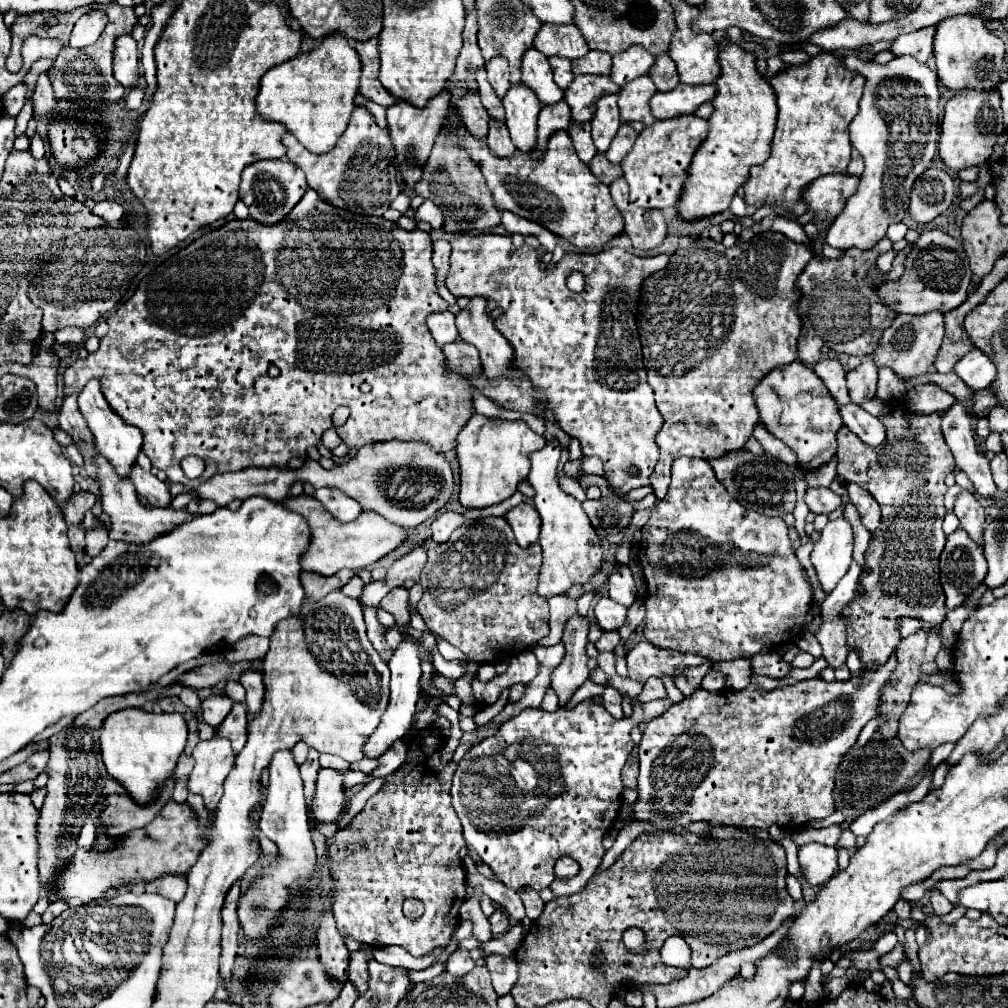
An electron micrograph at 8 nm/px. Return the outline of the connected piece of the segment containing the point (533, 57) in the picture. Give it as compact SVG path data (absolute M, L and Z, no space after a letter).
M529 49L523 57L523 83L533 89L539 97L541 105L555 105L563 99L563 89L559 89L553 81L553 73L549 61L537 49Z

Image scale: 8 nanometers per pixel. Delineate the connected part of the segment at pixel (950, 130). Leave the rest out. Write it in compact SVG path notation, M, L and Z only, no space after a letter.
M963 91L953 95L943 113L941 137L939 137L939 157L947 169L959 173L967 167L979 167L987 163L991 157L991 149L995 145L995 137L1005 131L1003 113L1001 113L1001 97L997 91Z

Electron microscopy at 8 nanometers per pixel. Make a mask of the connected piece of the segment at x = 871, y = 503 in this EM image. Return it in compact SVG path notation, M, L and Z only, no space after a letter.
M851 483L851 485L847 485L847 491L849 491L849 501L857 507L863 525L869 531L875 531L881 521L881 509L879 509L877 501L867 491L863 491L859 485Z

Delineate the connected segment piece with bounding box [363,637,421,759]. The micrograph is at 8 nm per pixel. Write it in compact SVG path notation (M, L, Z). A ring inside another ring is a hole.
M407 637L399 643L399 647L395 649L395 653L389 661L389 667L391 667L391 699L389 699L389 705L383 713L383 719L381 719L379 727L375 729L375 733L371 733L371 737L367 739L367 745L363 747L363 753L369 759L379 759L397 739L405 737L405 733L411 729L411 721L413 721L413 715L415 715L415 705L417 705L419 693L421 693L421 687L419 687L421 661L419 661L417 645L411 637Z

